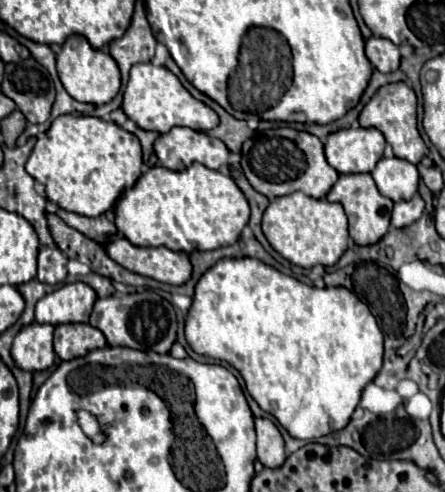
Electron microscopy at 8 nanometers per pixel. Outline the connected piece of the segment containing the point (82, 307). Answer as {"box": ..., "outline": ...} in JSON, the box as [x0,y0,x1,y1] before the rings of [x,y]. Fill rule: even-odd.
{"box":[36,284,96,326],"outline":[[[66,284],[40,298],[40,302],[36,304],[36,322],[52,326],[88,322],[94,302],[96,292],[88,284]]]}

